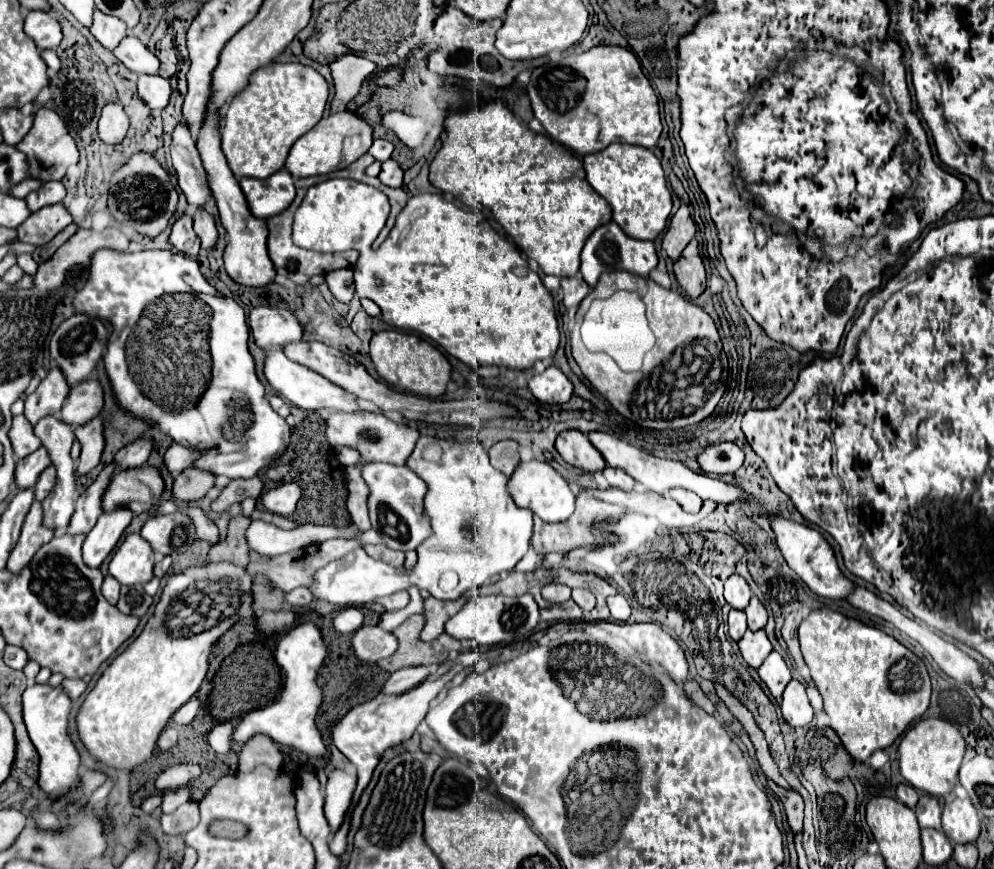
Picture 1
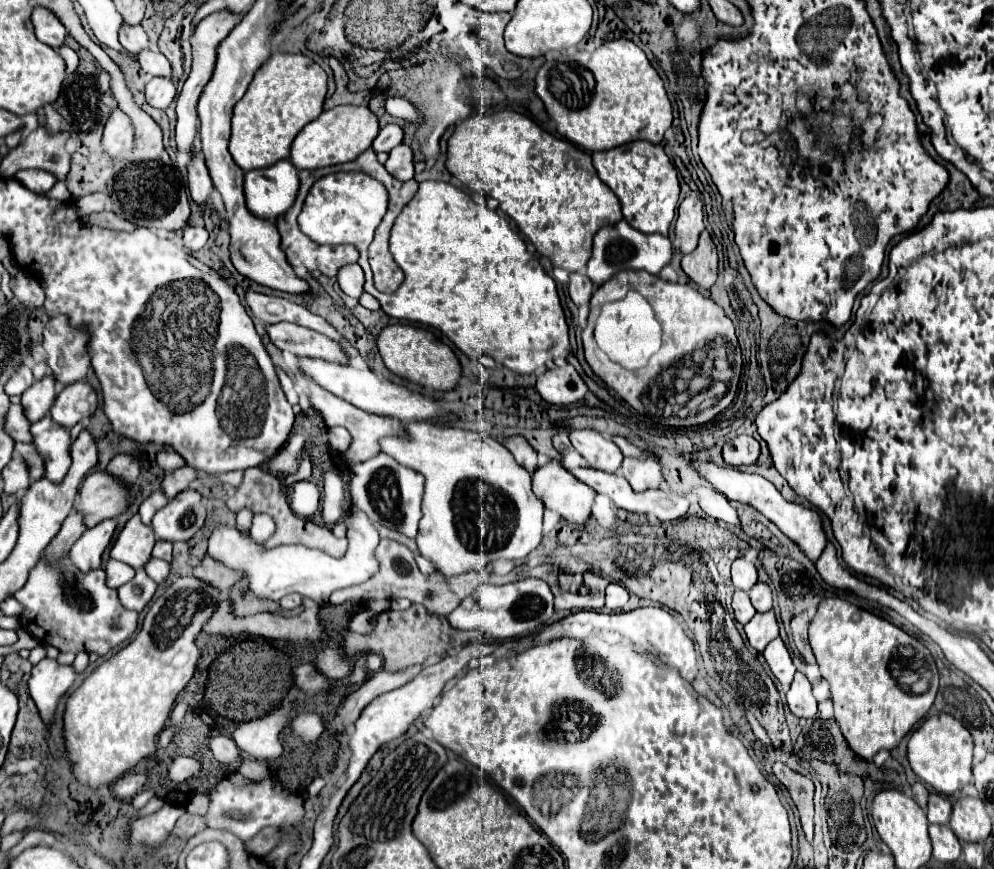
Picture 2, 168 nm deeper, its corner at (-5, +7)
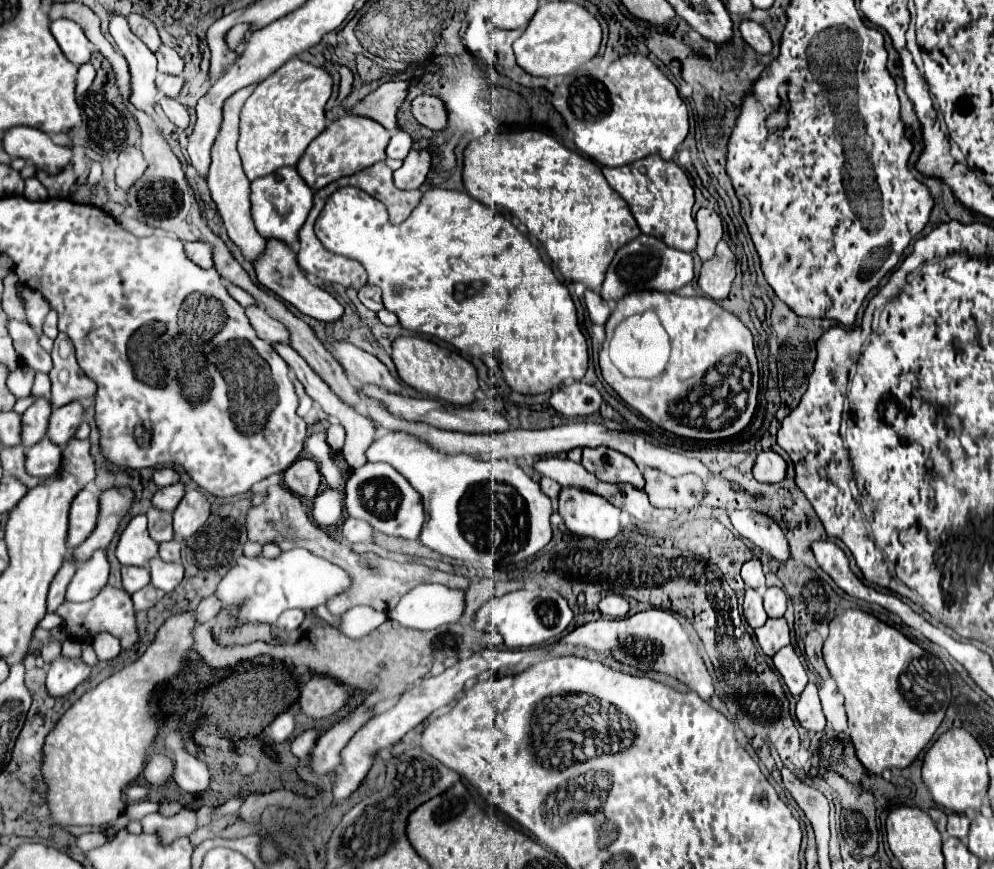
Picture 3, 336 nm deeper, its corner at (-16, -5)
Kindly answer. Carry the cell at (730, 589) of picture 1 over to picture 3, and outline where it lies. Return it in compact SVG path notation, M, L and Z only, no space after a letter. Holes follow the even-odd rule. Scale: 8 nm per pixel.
M752 558L742 566L742 580L748 588L756 588L758 592L766 590L764 572L762 572L762 564L760 564L758 558Z

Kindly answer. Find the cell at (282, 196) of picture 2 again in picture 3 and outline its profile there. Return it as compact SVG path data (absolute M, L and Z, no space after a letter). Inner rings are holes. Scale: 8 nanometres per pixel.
M280 168L274 174L256 178L252 182L252 218L258 234L262 238L276 238L286 244L298 240L298 230L302 228L314 200L314 192L304 184L296 168Z

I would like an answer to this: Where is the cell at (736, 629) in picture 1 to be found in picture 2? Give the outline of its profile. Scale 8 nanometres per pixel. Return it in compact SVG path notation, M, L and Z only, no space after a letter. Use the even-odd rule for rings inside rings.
M737 590L737 592L733 594L733 610L735 610L735 618L737 618L741 624L747 624L747 622L753 618L755 608L751 606L747 592Z

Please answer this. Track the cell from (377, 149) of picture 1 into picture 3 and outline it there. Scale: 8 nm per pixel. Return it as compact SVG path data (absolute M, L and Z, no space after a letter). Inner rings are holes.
M394 130L392 132L392 138L390 138L390 144L386 148L388 158L404 160L410 150L412 150L412 138L404 130Z

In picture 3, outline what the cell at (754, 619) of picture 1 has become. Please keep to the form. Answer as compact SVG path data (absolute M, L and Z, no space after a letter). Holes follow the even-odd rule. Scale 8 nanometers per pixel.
M768 588L764 592L764 610L770 618L780 618L786 612L786 594L780 588Z

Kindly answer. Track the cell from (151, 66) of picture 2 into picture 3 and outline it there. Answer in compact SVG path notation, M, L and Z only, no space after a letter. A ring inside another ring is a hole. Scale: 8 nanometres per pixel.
M158 74L158 78L156 78L156 84L158 84L158 88L160 88L160 90L162 90L166 96L172 96L172 98L176 98L176 96L180 94L182 86L184 86L184 80L182 80L182 76Z

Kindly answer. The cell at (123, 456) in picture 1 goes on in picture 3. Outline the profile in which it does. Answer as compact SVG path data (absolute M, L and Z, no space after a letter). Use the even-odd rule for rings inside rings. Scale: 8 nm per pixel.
M110 488L104 490L100 494L100 518L96 524L96 530L90 534L88 540L84 540L84 544L80 544L74 550L76 560L88 560L92 556L94 550L98 548L106 548L114 534L118 532L118 526L122 522L122 518L128 514L128 510L134 504L134 492L130 488Z

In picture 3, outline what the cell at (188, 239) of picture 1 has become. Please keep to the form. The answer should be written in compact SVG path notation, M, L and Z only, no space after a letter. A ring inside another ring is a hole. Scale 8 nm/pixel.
M186 242L186 256L200 268L212 268L212 246L204 242Z

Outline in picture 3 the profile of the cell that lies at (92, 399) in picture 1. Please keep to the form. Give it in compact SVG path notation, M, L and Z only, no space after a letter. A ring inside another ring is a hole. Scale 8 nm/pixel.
M70 402L62 408L56 408L50 416L48 438L58 446L66 446L70 438L74 438L82 420L84 420L84 406L80 402Z

